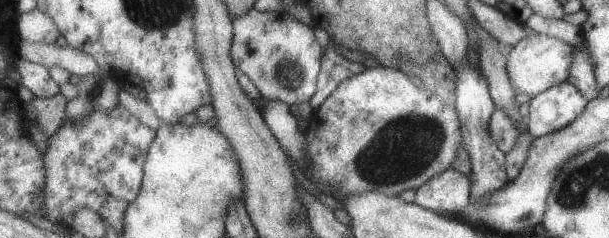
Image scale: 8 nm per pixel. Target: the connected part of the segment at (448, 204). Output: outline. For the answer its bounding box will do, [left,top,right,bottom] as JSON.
[415,167,472,217]

